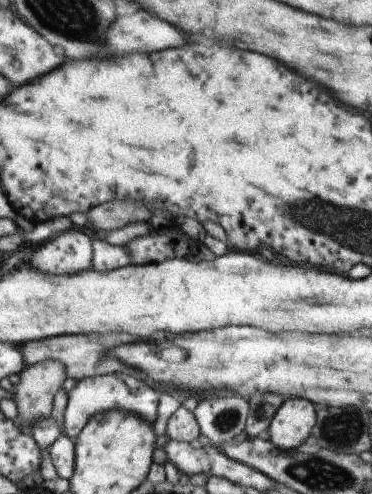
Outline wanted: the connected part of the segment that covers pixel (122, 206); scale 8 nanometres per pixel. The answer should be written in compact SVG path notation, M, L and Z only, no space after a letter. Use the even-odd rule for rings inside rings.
M114 200L92 207L85 215L95 231L106 231L108 234L129 223L149 221L153 214L146 206L134 204L134 200Z

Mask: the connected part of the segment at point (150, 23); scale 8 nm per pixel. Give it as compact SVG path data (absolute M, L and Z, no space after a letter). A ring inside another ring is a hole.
M138 10L130 16L118 16L108 30L108 46L112 52L158 52L166 48L180 48L186 42L186 34L176 26L160 20L158 16Z

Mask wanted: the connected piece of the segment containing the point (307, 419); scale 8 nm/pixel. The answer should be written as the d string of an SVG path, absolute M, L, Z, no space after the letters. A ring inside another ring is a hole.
M294 396L285 398L266 431L274 446L282 450L292 450L312 435L316 421L317 411L312 402Z

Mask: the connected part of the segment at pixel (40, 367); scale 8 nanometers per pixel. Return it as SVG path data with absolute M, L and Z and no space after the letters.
M44 360L19 373L20 380L15 386L15 401L20 420L16 428L30 434L30 428L38 418L50 418L54 396L66 379L64 364L58 360Z

